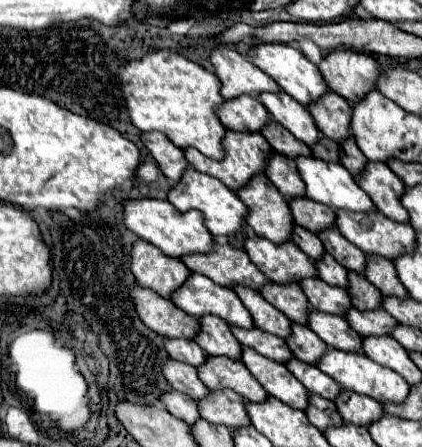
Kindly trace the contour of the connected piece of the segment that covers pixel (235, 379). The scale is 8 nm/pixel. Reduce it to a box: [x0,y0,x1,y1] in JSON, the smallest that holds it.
[199,357,267,403]

